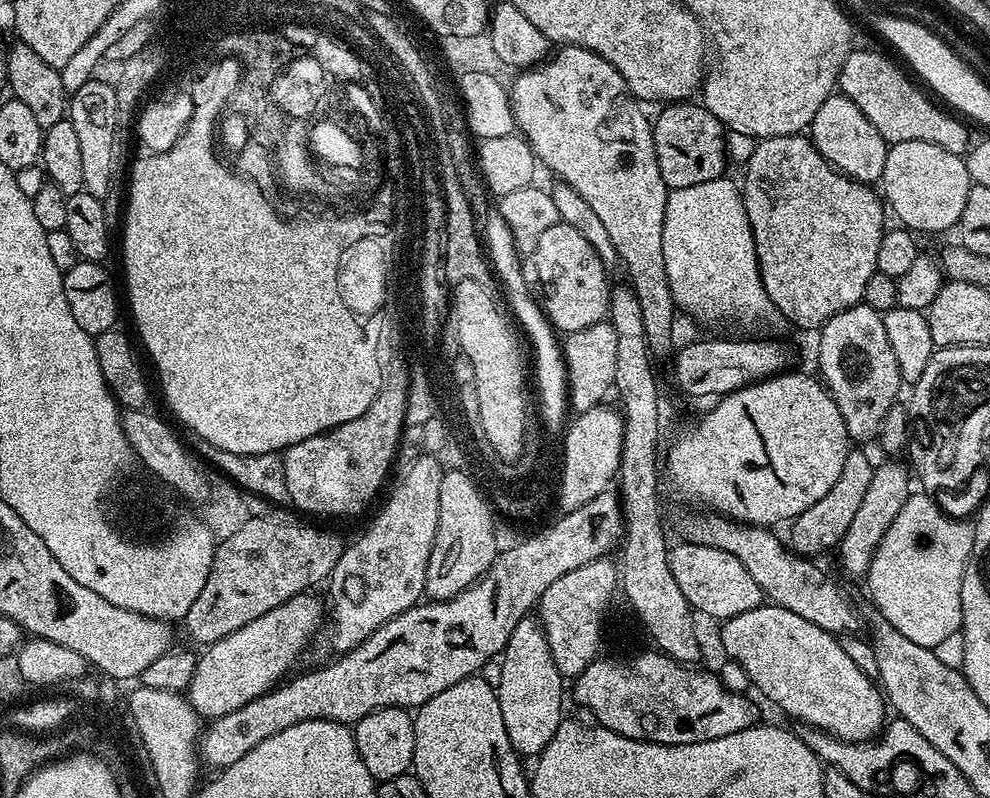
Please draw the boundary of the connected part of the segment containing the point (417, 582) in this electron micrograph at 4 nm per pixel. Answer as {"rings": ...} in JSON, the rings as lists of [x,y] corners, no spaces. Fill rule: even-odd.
{"rings":[[[422,454],[415,460],[410,470],[398,478],[398,484],[364,534],[354,544],[349,543],[345,547],[342,558],[335,564],[328,579],[328,617],[324,628],[324,635],[335,653],[343,654],[356,648],[374,630],[412,608],[425,595],[426,566],[436,537],[438,497],[445,473],[443,463],[437,460],[432,454]]]}

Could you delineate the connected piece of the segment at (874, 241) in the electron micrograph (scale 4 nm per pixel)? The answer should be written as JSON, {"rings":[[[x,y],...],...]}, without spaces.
{"rings":[[[807,135],[775,136],[769,140],[759,141],[755,146],[757,148],[749,154],[748,165],[744,168],[742,191],[744,193],[744,205],[746,206],[746,218],[750,218],[750,226],[754,234],[754,246],[760,263],[762,284],[770,298],[773,309],[777,313],[781,312],[790,323],[797,324],[800,328],[819,330],[824,327],[827,320],[834,318],[834,314],[863,301],[866,282],[870,282],[870,274],[876,272],[878,242],[882,242],[882,234],[886,230],[886,223],[884,224],[884,212],[886,216],[885,201],[873,185],[852,180],[849,176],[844,176],[841,172],[836,171],[830,162],[826,162],[826,158],[822,158],[822,154],[812,145],[812,141]]]}

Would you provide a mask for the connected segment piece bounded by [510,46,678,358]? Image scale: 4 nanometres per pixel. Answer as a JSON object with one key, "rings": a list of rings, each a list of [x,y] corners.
{"rings":[[[571,46],[565,47],[556,57],[545,59],[539,66],[524,70],[519,73],[513,84],[510,84],[510,95],[512,98],[512,113],[516,119],[516,126],[519,135],[523,136],[528,141],[528,145],[532,148],[532,153],[536,155],[537,161],[541,165],[544,164],[550,171],[556,175],[563,183],[582,194],[582,198],[586,198],[594,214],[598,214],[599,220],[602,221],[602,226],[606,226],[606,234],[610,234],[610,242],[614,242],[614,250],[618,257],[619,263],[624,263],[624,268],[628,271],[627,281],[635,291],[638,302],[642,306],[642,326],[646,330],[646,342],[648,343],[649,353],[653,357],[659,358],[664,356],[668,351],[671,353],[672,348],[672,327],[676,324],[676,316],[678,317],[678,309],[676,307],[676,299],[672,297],[670,290],[670,282],[666,278],[666,258],[662,258],[662,226],[666,218],[666,202],[668,201],[669,189],[666,182],[662,182],[662,174],[658,170],[658,158],[654,150],[654,138],[652,137],[653,121],[650,116],[643,112],[641,101],[637,100],[631,92],[628,91],[626,82],[622,78],[622,74],[618,74],[618,70],[614,70],[614,66],[610,66],[610,62],[606,62],[596,52],[591,52],[588,48],[574,48]]]}

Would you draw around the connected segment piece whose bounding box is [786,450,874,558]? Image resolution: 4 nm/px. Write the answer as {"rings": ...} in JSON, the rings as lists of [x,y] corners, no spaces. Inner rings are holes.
{"rings":[[[850,450],[846,454],[845,464],[842,465],[842,474],[838,474],[838,482],[834,482],[829,492],[823,498],[818,498],[818,502],[814,502],[810,510],[791,521],[792,533],[786,536],[789,549],[797,556],[809,558],[819,557],[819,552],[824,552],[827,548],[835,549],[846,534],[846,526],[850,526],[858,506],[862,506],[862,497],[866,495],[866,489],[870,486],[873,471],[873,461],[868,461],[866,453]]]}

